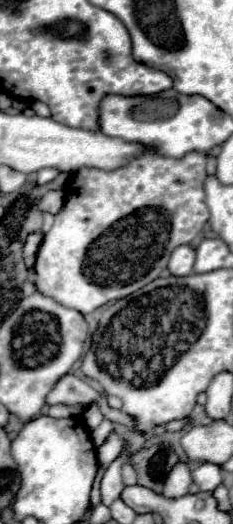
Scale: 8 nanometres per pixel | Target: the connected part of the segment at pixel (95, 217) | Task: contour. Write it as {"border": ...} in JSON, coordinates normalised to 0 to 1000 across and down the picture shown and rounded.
{"border":[[[803,290],[785,302],[717,302],[682,294],[614,294],[554,317],[494,328],[356,321],[296,344],[279,393],[236,412],[227,435],[193,447],[185,466],[142,508],[159,523],[159,553],[236,569],[236,576],[391,599],[425,584],[536,569],[622,542],[682,531],[734,481],[760,469],[811,466],[897,420],[897,401],[871,370],[880,344],[880,294]]]}

